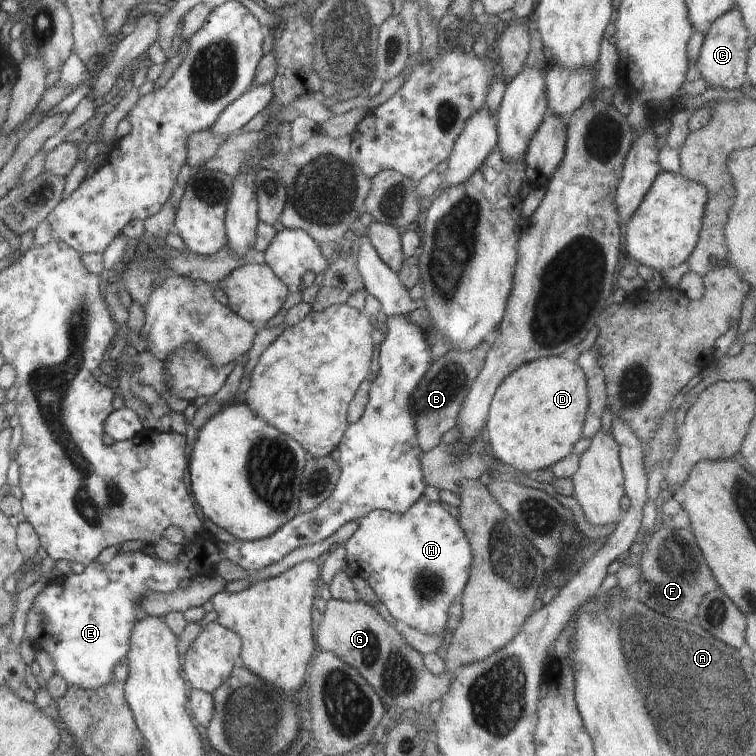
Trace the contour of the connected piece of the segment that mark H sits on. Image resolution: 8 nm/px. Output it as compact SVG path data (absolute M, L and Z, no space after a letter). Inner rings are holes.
M422 495L404 514L374 510L359 520L358 529L345 542L346 562L354 577L364 578L372 587L377 601L382 603L400 625L416 628L422 634L434 636L444 632L450 606L460 599L472 564L471 548L458 519L446 511L440 503Z

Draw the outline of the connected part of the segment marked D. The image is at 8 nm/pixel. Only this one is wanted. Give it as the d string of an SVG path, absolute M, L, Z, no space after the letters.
M548 356L516 368L496 389L486 418L486 432L492 456L507 464L511 472L544 470L572 453L574 444L582 437L588 412L588 384L586 374L574 361L563 356Z

